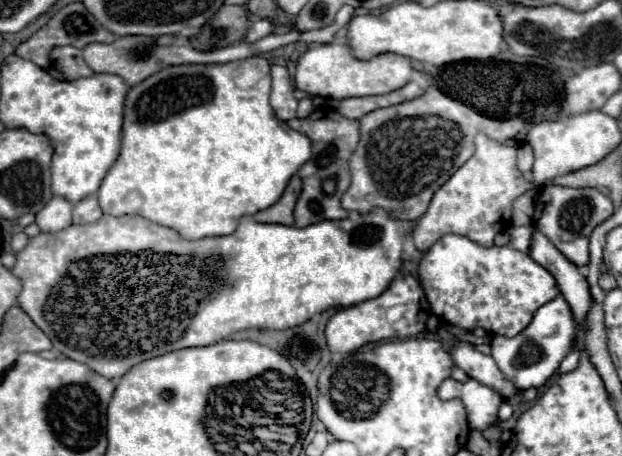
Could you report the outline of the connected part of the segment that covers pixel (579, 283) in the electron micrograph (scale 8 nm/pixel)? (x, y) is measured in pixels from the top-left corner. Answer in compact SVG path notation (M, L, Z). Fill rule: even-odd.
M536 228L532 232L532 250L528 250L528 254L556 278L556 282L560 286L560 294L570 304L576 322L584 326L586 314L588 314L590 304L592 304L592 296L590 296L586 278Z

